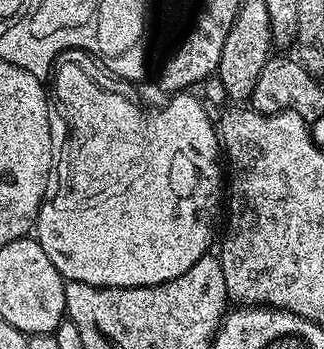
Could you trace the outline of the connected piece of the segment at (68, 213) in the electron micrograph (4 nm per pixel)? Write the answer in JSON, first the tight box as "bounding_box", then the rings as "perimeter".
{"bounding_box":[35,56,223,288],"perimeter":[[[58,56],[52,69],[51,81],[57,91],[57,100],[62,104],[64,115],[70,112],[72,116],[67,118],[67,124],[77,124],[77,140],[81,140],[81,152],[77,152],[77,172],[73,172],[73,188],[69,188],[69,196],[56,193],[52,198],[46,199],[37,212],[35,225],[35,239],[41,243],[47,258],[51,258],[51,266],[59,270],[66,281],[74,280],[80,284],[90,284],[96,288],[142,288],[143,286],[155,286],[163,282],[171,282],[171,278],[179,278],[199,258],[203,258],[210,251],[209,243],[213,240],[213,223],[217,220],[217,211],[223,208],[223,149],[221,141],[217,139],[217,130],[214,117],[210,109],[198,97],[193,97],[188,91],[170,95],[169,100],[162,108],[154,112],[144,112],[136,99],[127,97],[109,96],[109,92],[101,92],[101,88],[93,88],[89,84],[89,76],[81,76],[81,68],[77,64],[71,64],[69,60]]]}

